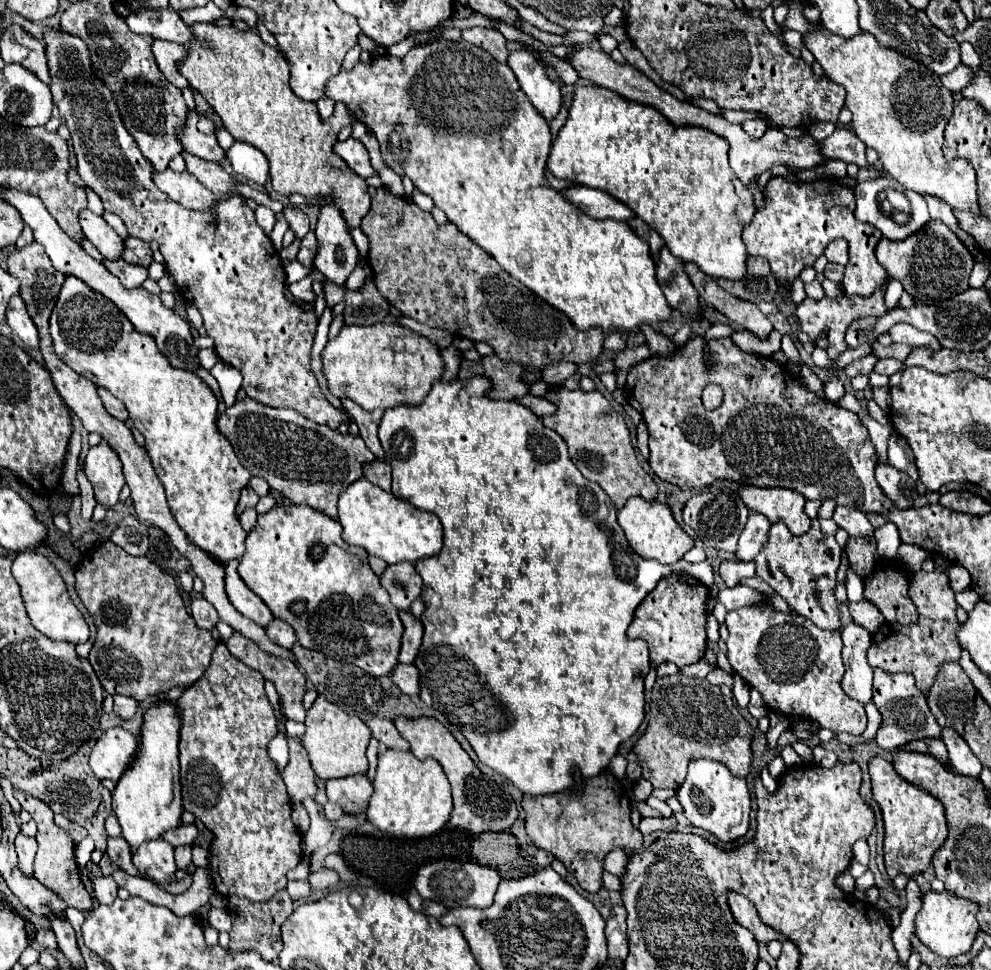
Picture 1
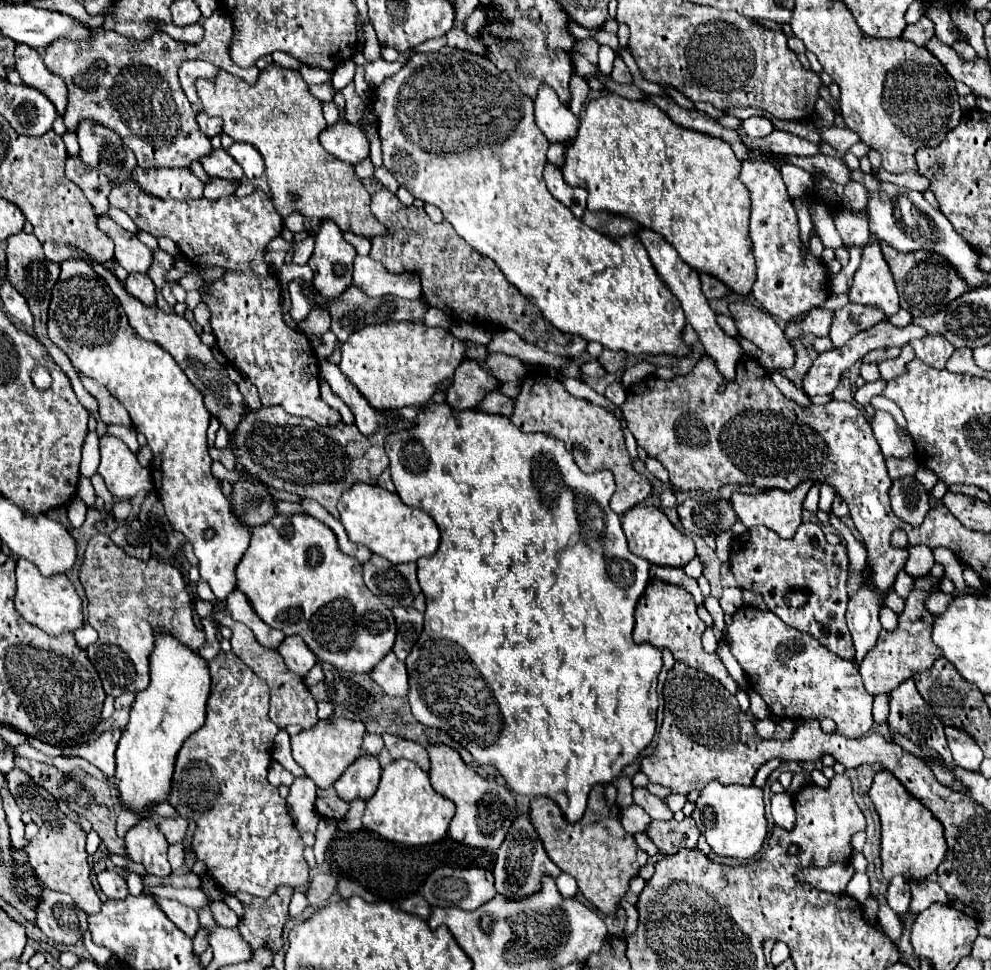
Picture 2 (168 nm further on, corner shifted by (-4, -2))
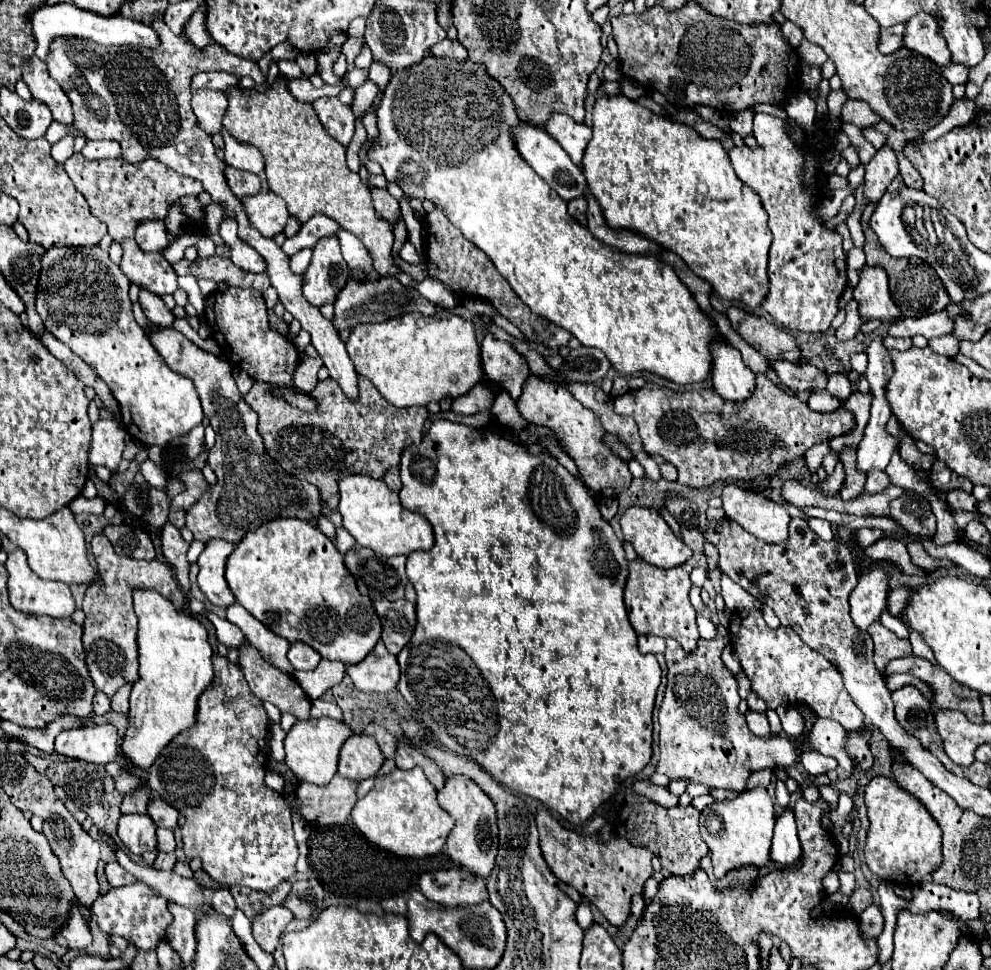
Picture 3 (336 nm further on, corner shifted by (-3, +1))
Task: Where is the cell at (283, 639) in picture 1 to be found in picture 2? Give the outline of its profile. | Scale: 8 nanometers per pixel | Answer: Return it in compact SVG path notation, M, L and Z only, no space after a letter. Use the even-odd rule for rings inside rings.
M287 636L279 644L279 654L283 656L287 668L301 678L305 678L307 672L317 664L315 654L307 648L307 644L299 636Z

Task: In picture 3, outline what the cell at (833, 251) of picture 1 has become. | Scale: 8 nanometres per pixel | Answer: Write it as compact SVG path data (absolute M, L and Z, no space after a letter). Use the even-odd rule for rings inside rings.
M882 145L874 159L866 165L866 189L864 195L868 203L876 203L890 181L898 175L898 157L890 145Z

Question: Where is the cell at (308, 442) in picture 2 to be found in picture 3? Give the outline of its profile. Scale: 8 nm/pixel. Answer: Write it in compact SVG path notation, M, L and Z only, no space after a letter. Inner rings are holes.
M330 377L318 381L310 393L318 401L314 411L302 411L286 403L286 399L274 399L262 383L254 383L244 399L260 415L258 431L264 437L268 455L286 473L316 485L330 509L338 509L338 481L342 477L364 473L382 479L390 467L400 465L406 447L416 447L422 441L420 431L428 417L426 407L398 409L374 391L370 379L358 379L358 399L350 399Z

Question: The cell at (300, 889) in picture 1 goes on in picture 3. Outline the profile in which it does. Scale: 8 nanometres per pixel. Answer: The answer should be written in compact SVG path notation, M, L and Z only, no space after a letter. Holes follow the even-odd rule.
M278 905L278 907L270 907L266 911L262 911L254 921L250 921L252 927L252 935L256 939L256 943L266 951L266 953L274 953L278 939L284 931L284 927L292 921L292 913Z

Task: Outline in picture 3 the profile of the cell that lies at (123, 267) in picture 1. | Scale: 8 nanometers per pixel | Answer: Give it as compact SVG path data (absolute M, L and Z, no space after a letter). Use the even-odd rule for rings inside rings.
M140 291L140 305L142 305L144 315L152 323L156 323L158 327L172 327L172 321L174 321L172 311L164 305L164 301L158 295L150 291Z

